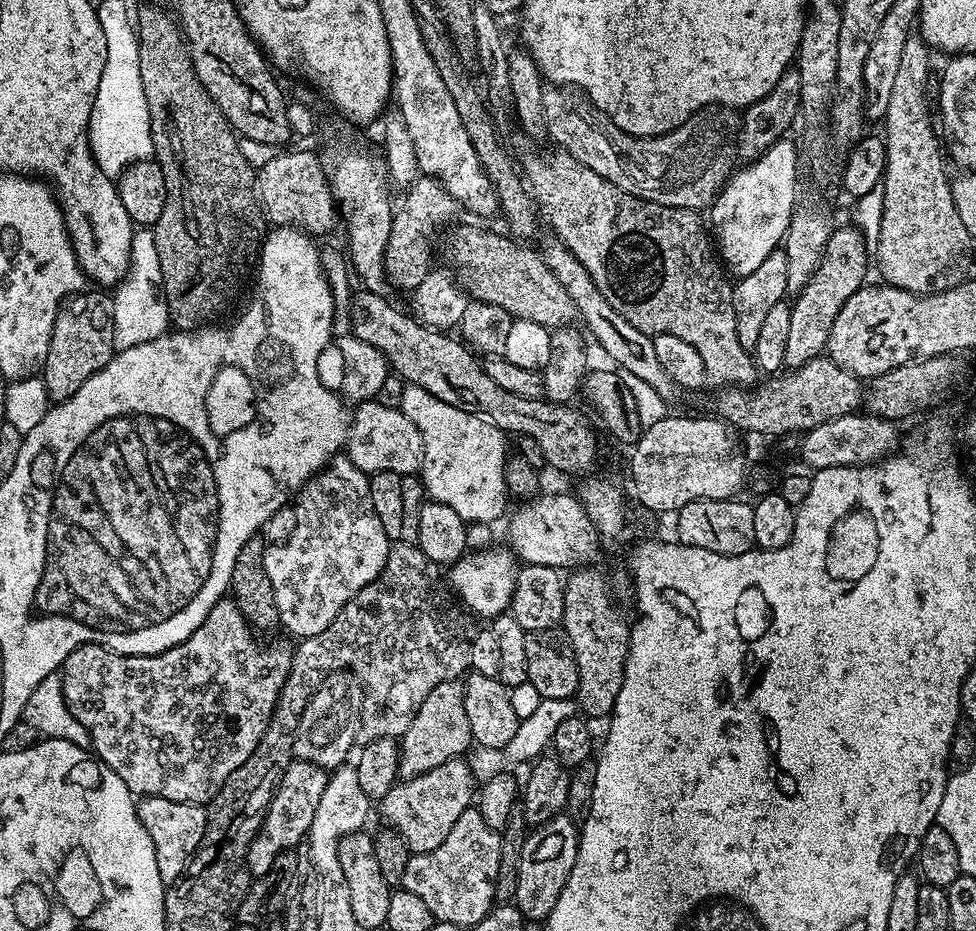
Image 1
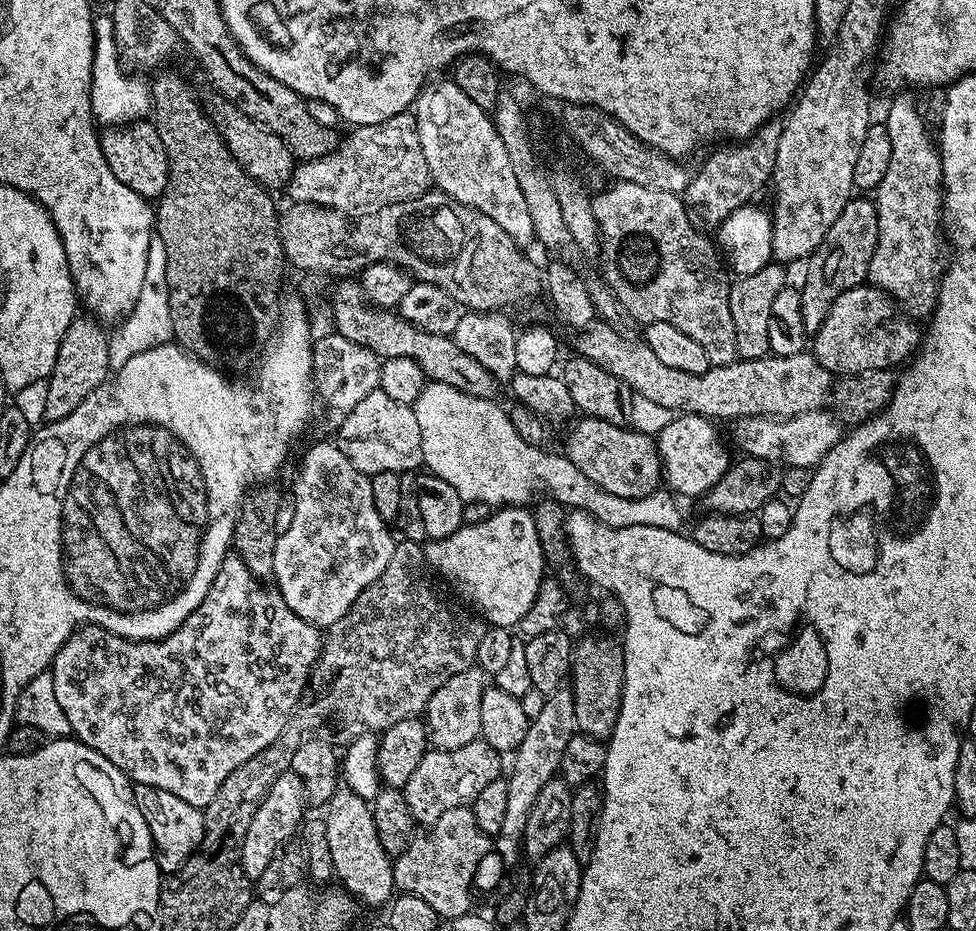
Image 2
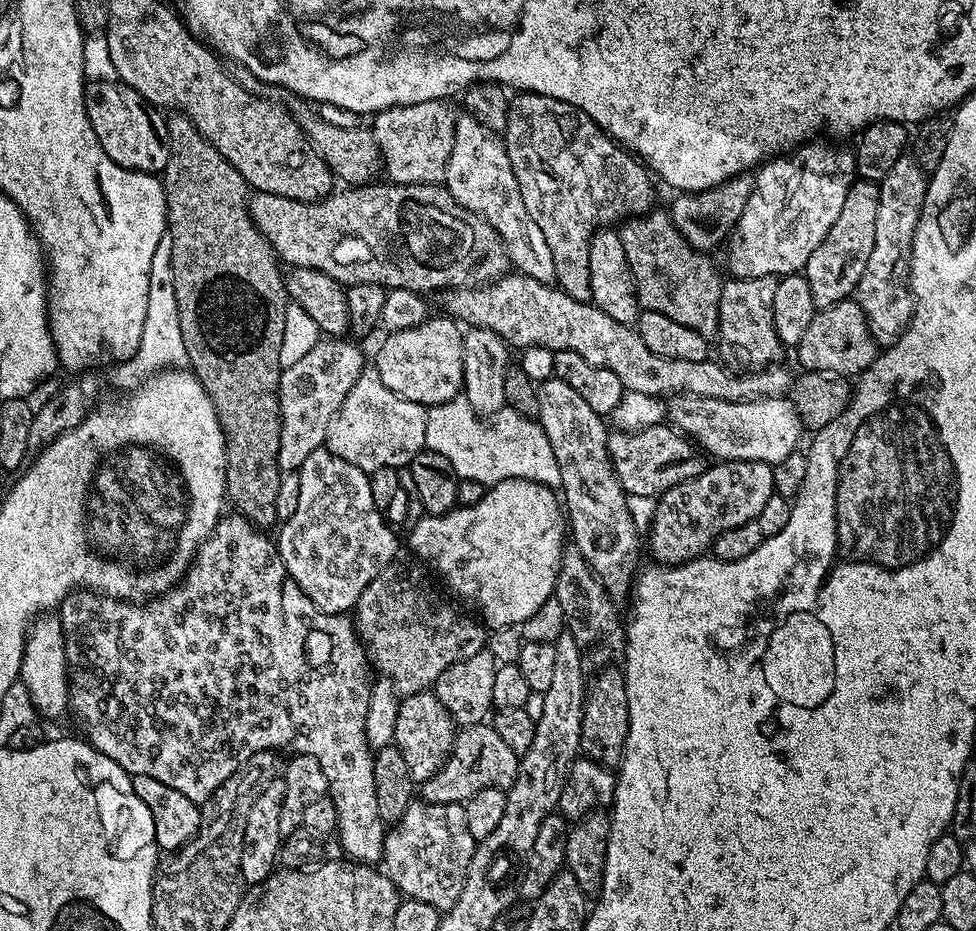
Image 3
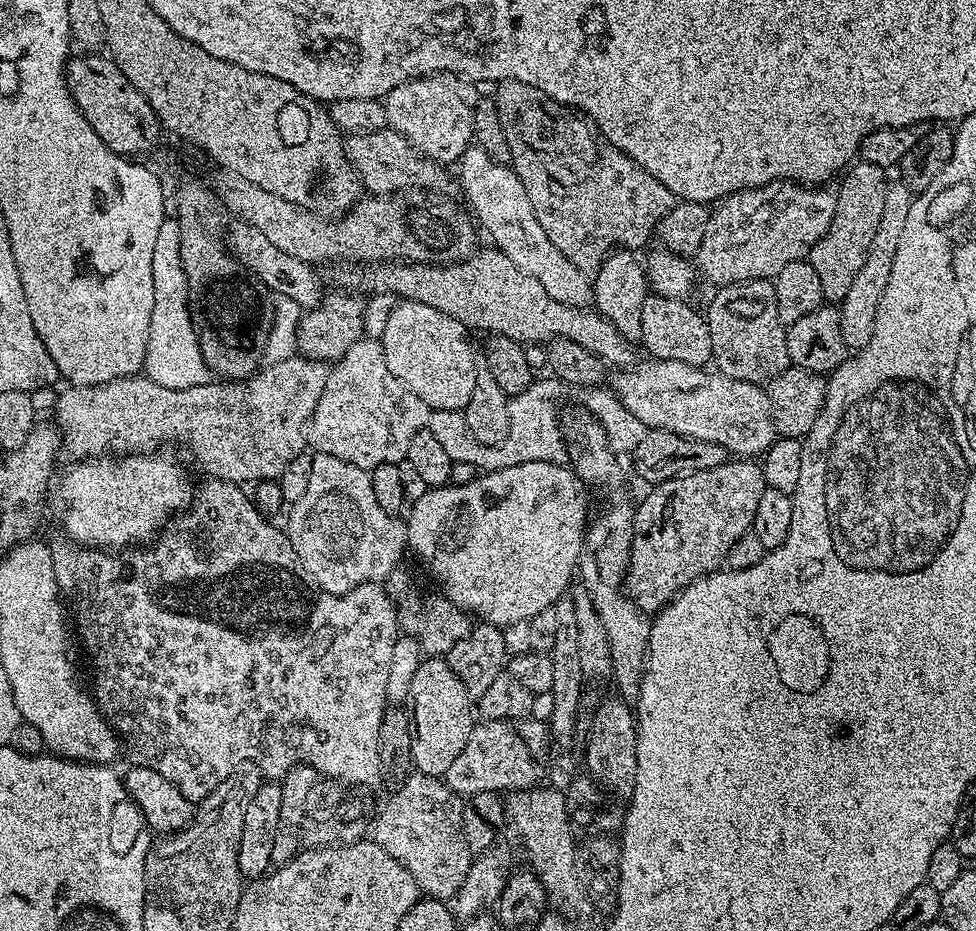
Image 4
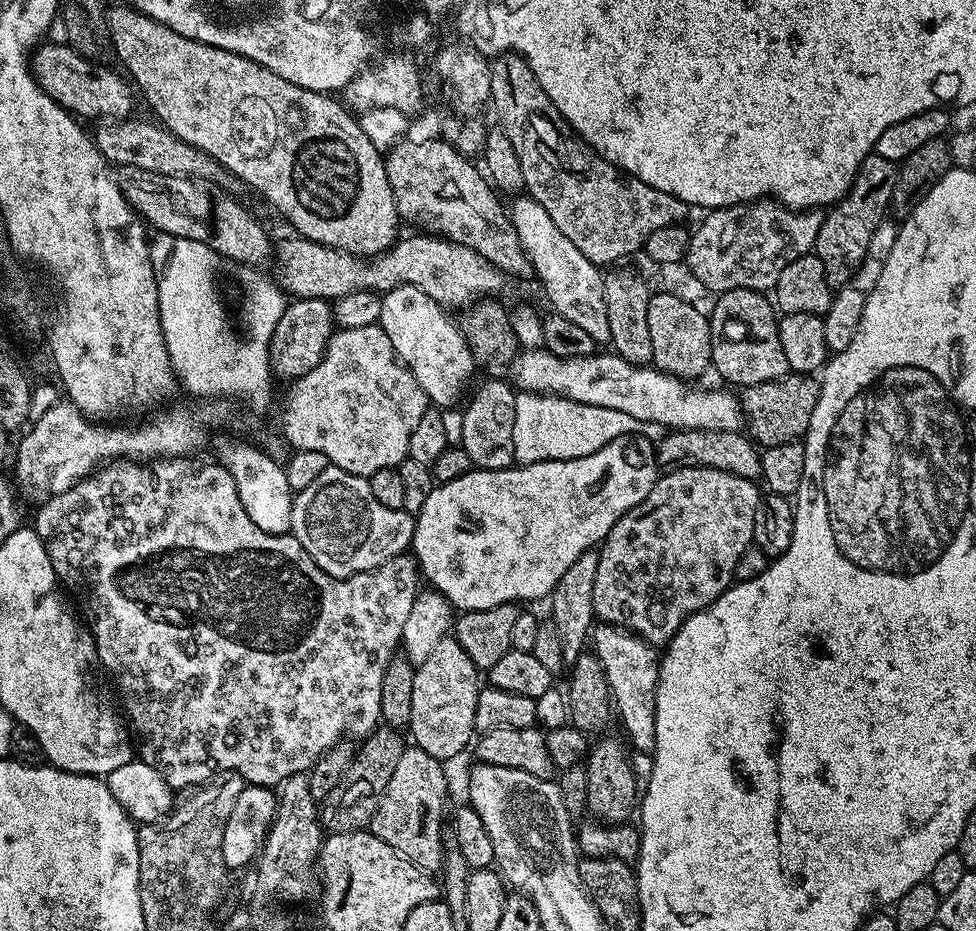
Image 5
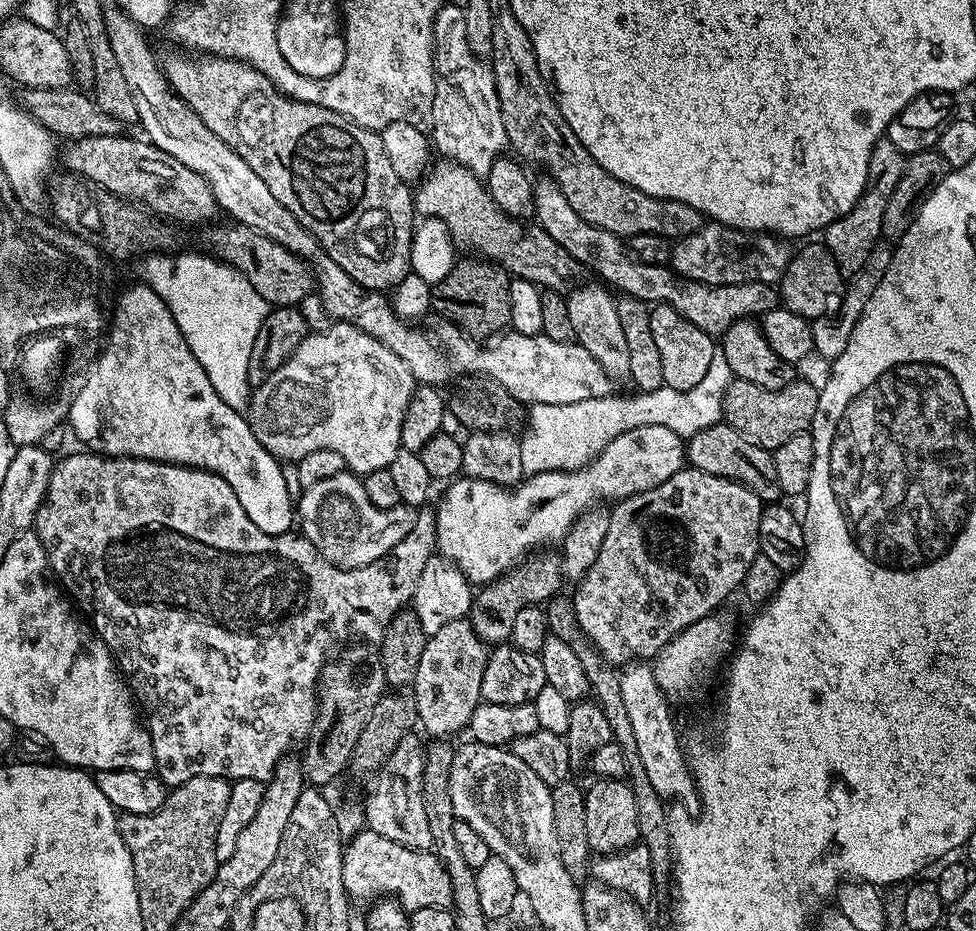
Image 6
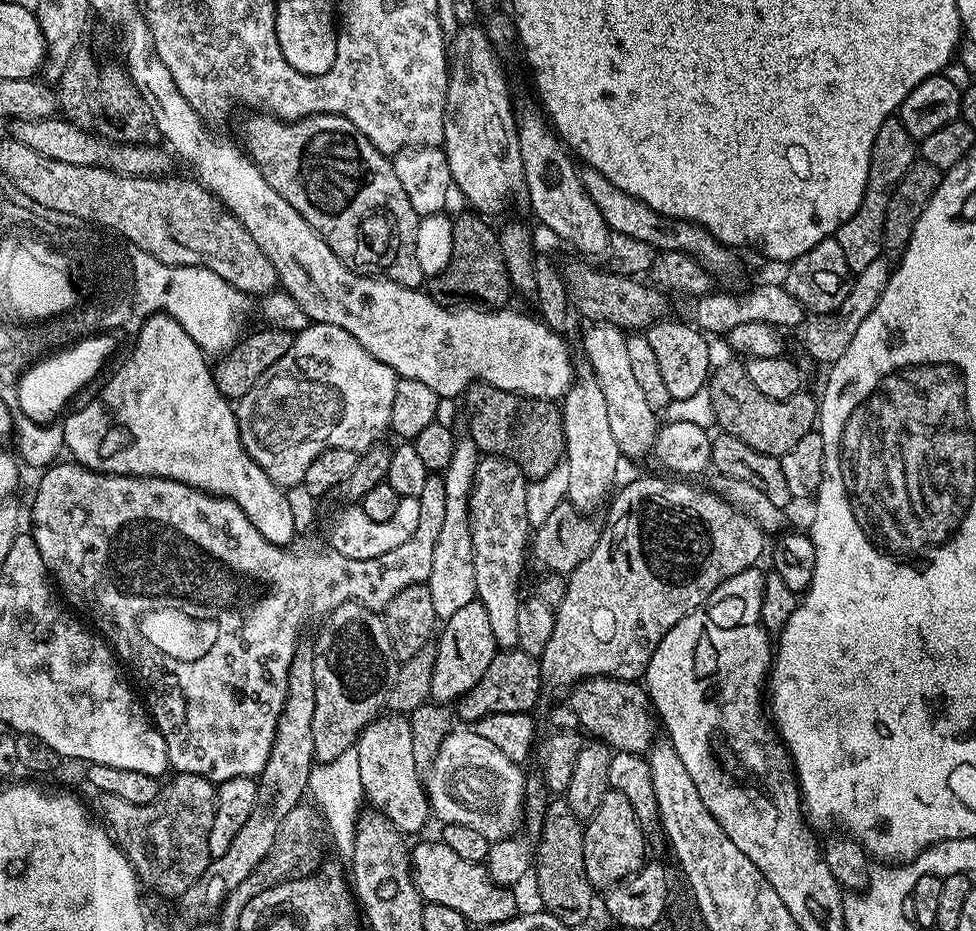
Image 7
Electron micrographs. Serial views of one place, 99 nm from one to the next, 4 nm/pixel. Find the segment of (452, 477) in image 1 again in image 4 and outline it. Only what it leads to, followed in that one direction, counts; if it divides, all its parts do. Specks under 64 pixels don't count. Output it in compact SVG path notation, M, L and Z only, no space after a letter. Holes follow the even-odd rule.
M547 379L541 384L540 381L533 383L532 387L527 388L522 394L511 397L512 425L503 444L499 446L479 444L466 426L463 411L433 411L430 416L430 427L434 438L438 438L439 444L446 449L446 454L450 454L452 461L470 462L478 470L504 468L508 463L557 463L561 459L560 455L565 455L566 452L564 437L560 435L558 407L556 408L561 385L555 379Z

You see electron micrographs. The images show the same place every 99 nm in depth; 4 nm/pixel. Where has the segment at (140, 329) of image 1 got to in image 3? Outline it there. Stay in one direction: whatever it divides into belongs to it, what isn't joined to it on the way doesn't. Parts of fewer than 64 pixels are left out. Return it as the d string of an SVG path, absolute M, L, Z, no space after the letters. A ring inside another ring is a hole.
M165 235L158 242L158 250L154 250L154 262L150 262L150 294L146 294L146 322L142 325L142 342L130 359L115 365L116 380L124 387L124 390L139 385L149 376L155 376L158 372L180 370L188 364L186 346L182 342L182 326L178 326L178 298L174 298L174 270L170 262L171 253L172 243L170 238Z

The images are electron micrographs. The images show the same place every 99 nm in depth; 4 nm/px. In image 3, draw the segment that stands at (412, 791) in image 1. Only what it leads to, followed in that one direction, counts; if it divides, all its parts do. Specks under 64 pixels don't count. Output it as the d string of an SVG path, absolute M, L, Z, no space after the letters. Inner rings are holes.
M491 723L469 724L457 735L444 765L430 779L421 783L421 799L430 804L463 804L465 800L469 800L474 794L478 794L478 790L483 788L503 788L507 790L514 783L515 776L520 770L520 759L521 757L517 752L510 750L510 746L506 746L506 742L502 742L498 730L494 730Z

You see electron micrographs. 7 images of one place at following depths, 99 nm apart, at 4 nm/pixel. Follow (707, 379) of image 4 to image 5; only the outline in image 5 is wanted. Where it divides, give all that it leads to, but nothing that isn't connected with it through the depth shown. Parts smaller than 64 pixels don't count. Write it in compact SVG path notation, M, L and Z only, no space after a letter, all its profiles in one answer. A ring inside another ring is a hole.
M544 348L521 351L512 364L510 380L520 392L543 392L550 396L564 396L574 402L590 406L606 406L630 414L630 418L645 425L665 424L668 430L697 428L739 432L745 427L744 409L737 393L719 392L716 388L692 388L689 381L669 376L655 366L641 366L626 362L619 354L582 358L558 358Z

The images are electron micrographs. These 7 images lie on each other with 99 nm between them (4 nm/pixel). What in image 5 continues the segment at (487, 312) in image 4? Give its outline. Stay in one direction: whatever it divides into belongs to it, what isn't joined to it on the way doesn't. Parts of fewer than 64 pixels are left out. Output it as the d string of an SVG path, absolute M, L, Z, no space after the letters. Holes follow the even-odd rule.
M432 234L424 235L428 236L412 236L409 240L397 239L396 243L387 252L371 258L351 256L348 252L319 244L313 240L303 238L284 240L281 244L277 243L274 248L274 261L276 260L277 264L276 272L280 275L280 280L278 279L279 287L289 297L297 300L335 302L351 292L378 292L383 294L394 290L398 286L416 286L445 310L471 308L473 304L478 304L485 298L495 297L500 294L496 292L503 290L504 283L506 283L504 273L498 271L490 262L486 262L486 258L482 258L476 252L461 244L454 244L450 240L437 238Z

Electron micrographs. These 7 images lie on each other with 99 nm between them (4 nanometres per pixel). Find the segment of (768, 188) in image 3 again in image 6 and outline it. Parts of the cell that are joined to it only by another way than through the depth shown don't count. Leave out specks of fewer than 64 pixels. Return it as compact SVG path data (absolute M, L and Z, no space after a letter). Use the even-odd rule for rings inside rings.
M708 222L694 234L681 236L673 243L670 267L680 276L714 286L745 284L747 280L775 285L794 255L794 248L788 244L791 243L787 239L771 234L749 234L724 224Z

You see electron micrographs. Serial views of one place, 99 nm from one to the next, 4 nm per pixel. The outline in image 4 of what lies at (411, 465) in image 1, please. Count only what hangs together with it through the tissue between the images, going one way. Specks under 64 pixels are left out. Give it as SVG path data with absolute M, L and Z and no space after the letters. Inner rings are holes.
M361 338L358 342L354 342L354 346L350 346L350 350L346 350L346 354L335 361L334 367L328 373L328 381L326 382L326 390L322 390L322 398L318 398L318 406L314 410L310 421L310 444L316 447L317 453L325 452L334 458L342 458L342 462L350 462L354 466L365 470L371 470L382 466L383 464L399 464L401 460L407 457L410 450L410 441L414 439L414 434L418 434L418 430L429 427L430 424L430 409L422 398L418 398L405 382L400 378L396 378L386 366L386 357L383 353L383 346L380 340L370 340Z

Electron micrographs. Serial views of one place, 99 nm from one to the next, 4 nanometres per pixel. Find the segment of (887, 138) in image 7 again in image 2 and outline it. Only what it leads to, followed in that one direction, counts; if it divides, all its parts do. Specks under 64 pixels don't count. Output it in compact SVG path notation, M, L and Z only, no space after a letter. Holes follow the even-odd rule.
M853 195L846 206L842 206L842 214L834 218L834 226L826 230L826 238L822 238L815 252L807 257L808 273L804 276L804 284L799 285L805 333L817 332L822 322L826 322L826 314L830 314L830 306L834 306L836 299L846 294L846 290L857 288L868 280L870 258L874 258L877 242L878 214L875 203L863 195Z

